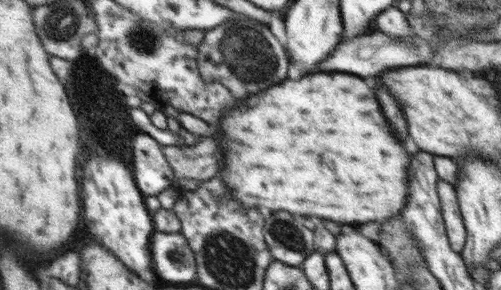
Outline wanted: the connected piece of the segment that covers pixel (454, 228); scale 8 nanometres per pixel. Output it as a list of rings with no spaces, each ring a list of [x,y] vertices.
[[[439,180],[437,182],[437,192],[439,192],[439,198],[441,198],[442,215],[449,244],[454,251],[460,253],[466,243],[467,234],[456,197],[455,186],[445,182],[445,180]]]

